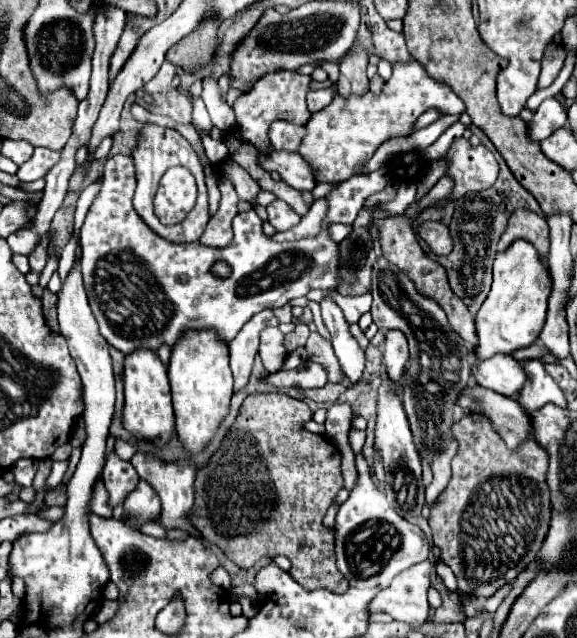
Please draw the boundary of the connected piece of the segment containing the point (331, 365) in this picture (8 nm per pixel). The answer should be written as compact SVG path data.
M311 333L309 339L307 339L305 349L307 349L311 361L317 361L317 363L321 363L323 367L327 367L331 381L341 381L339 361L337 361L337 357L335 357L333 347L331 347L329 341L325 341L319 333Z

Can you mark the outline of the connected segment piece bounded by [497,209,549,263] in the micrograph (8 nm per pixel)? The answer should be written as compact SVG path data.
M519 209L517 213L513 213L505 233L501 235L501 241L499 241L497 249L505 251L517 239L523 239L523 241L529 241L531 245L535 245L535 249L539 253L539 259L543 263L547 261L547 253L549 253L549 225L547 225L545 217L535 215L533 211L525 211L525 209Z

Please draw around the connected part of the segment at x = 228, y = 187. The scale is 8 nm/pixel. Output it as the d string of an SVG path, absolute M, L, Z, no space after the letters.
M219 179L219 189L221 189L221 203L217 213L209 219L209 225L205 233L201 235L199 243L207 247L225 247L233 241L233 229L231 221L237 215L237 193L233 185L227 179Z

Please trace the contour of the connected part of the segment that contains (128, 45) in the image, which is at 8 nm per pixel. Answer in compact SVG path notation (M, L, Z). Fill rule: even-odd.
M127 23L125 27L125 33L121 35L121 41L119 41L119 47L117 47L117 53L113 53L113 61L111 61L111 73L109 73L109 79L113 81L113 73L117 73L117 69L121 69L121 65L129 59L129 53L135 49L139 37L137 33L131 29L131 23Z

